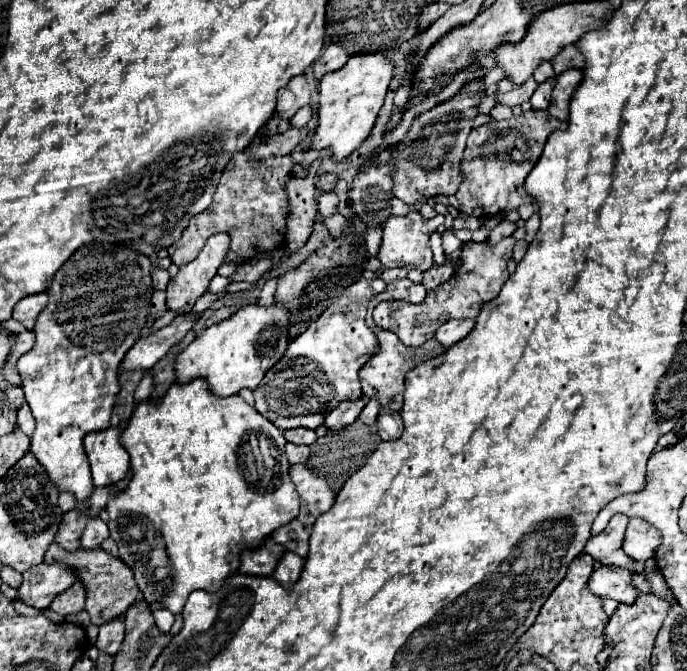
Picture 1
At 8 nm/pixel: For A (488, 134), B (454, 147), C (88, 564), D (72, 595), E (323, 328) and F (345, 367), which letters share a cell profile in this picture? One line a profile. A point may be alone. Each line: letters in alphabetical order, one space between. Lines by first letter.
A
B
C
D
E F

